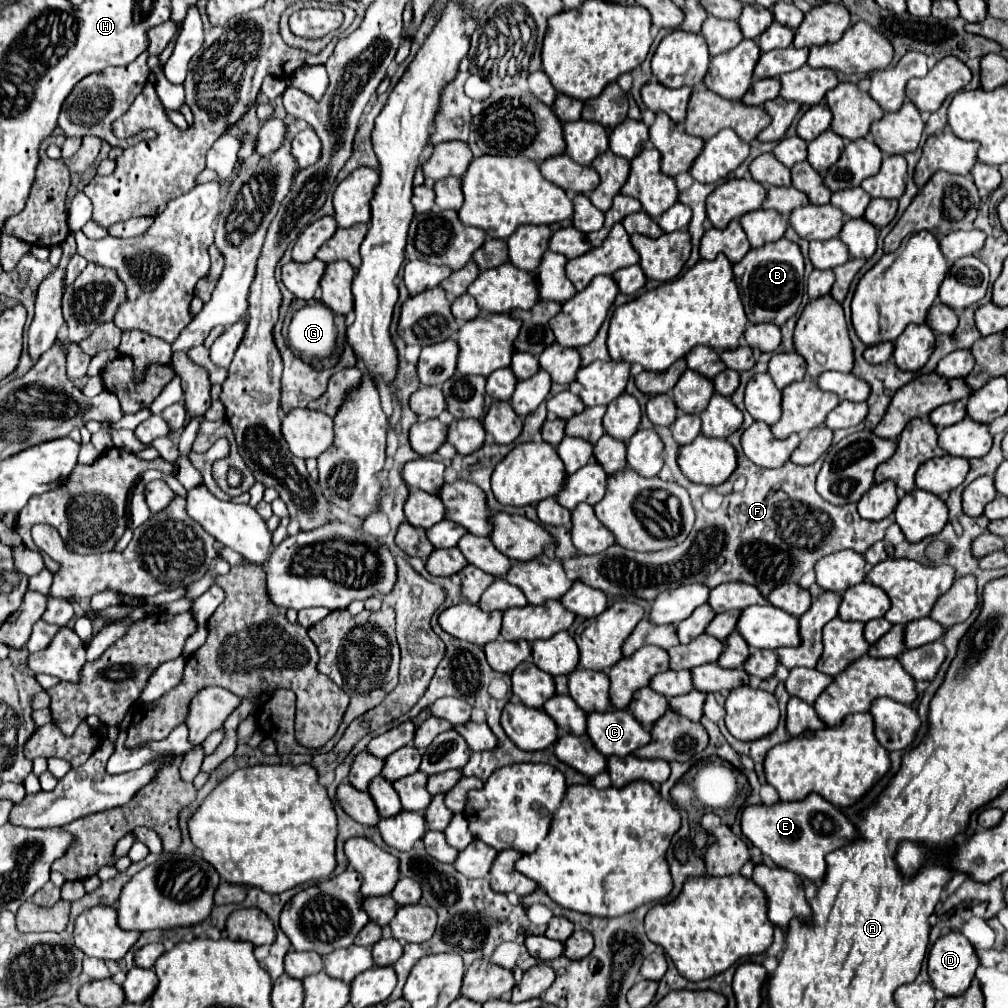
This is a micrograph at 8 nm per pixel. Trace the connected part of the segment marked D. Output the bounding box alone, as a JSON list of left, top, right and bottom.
[930,932,978,996]

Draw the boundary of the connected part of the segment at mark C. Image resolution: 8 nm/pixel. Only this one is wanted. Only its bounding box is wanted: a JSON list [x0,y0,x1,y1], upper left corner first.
[586,708,650,756]

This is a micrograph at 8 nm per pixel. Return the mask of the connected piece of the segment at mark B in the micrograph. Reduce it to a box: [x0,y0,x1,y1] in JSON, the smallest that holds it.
[734,238,804,326]

